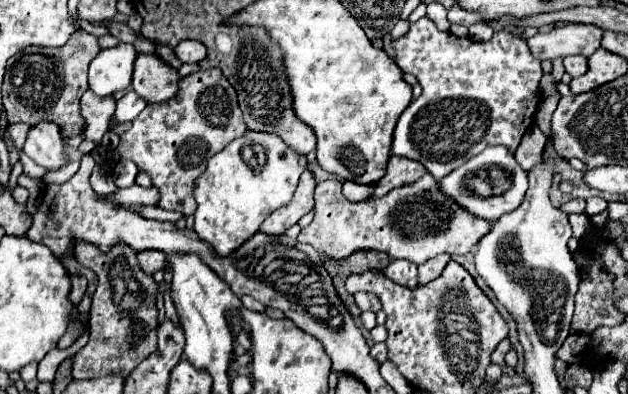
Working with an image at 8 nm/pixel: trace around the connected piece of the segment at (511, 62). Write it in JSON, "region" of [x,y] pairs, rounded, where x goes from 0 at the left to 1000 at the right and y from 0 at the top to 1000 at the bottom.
{"region":[[[672,43],[653,63],[646,89],[624,104],[624,124],[634,170],[659,190],[672,216],[672,241],[634,302],[624,388],[669,409],[694,454],[710,449],[710,439],[739,419],[780,368],[806,368],[818,383],[831,343],[847,322],[847,297],[860,261],[863,175],[838,104],[818,94],[812,79],[793,79],[780,104],[755,104],[752,94],[726,94],[717,79],[701,79],[682,43]]]}

